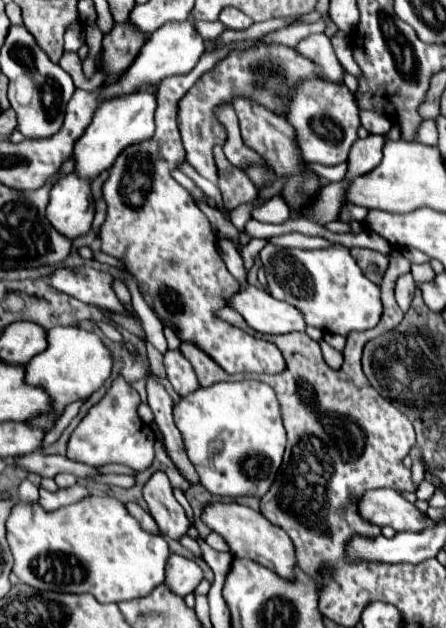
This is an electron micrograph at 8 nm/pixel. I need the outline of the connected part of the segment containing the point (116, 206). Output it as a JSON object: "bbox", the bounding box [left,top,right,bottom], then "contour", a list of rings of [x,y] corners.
{"bbox":[101,40,285,374],"contour":[[[243,40],[243,42],[231,42],[219,50],[205,52],[199,58],[199,64],[183,76],[171,76],[165,78],[159,84],[159,104],[155,110],[155,134],[149,140],[137,142],[127,146],[113,166],[109,168],[109,176],[103,184],[103,198],[107,202],[107,218],[101,226],[101,250],[109,256],[115,256],[125,264],[125,268],[133,274],[137,280],[137,286],[145,298],[145,302],[151,306],[151,310],[157,314],[163,326],[173,328],[179,336],[183,336],[183,342],[191,342],[197,348],[201,348],[207,356],[211,356],[227,374],[243,374],[243,372],[265,372],[265,374],[281,374],[285,368],[285,360],[275,344],[255,338],[237,326],[221,320],[217,316],[217,310],[227,306],[227,298],[233,298],[231,294],[239,292],[239,282],[231,276],[227,270],[219,250],[217,250],[217,234],[207,216],[199,210],[193,196],[173,180],[171,172],[179,168],[181,162],[185,162],[185,150],[181,144],[179,128],[177,128],[177,102],[185,96],[185,92],[199,80],[199,76],[207,70],[211,70],[217,62],[221,62],[227,54],[235,50],[249,50],[255,48],[259,40]]]}

